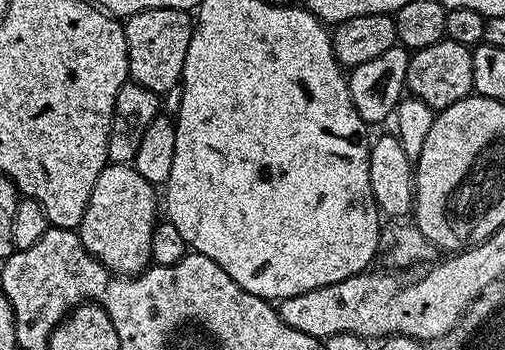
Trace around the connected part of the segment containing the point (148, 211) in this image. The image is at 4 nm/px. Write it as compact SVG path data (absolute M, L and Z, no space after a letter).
M109 163L103 171L99 171L99 179L95 179L95 187L91 187L91 199L87 203L87 211L83 211L83 219L79 226L81 242L96 261L108 267L110 274L135 277L150 268L153 260L151 239L158 220L159 193L155 186L143 179L143 175L139 175L139 171L135 171L132 164Z

